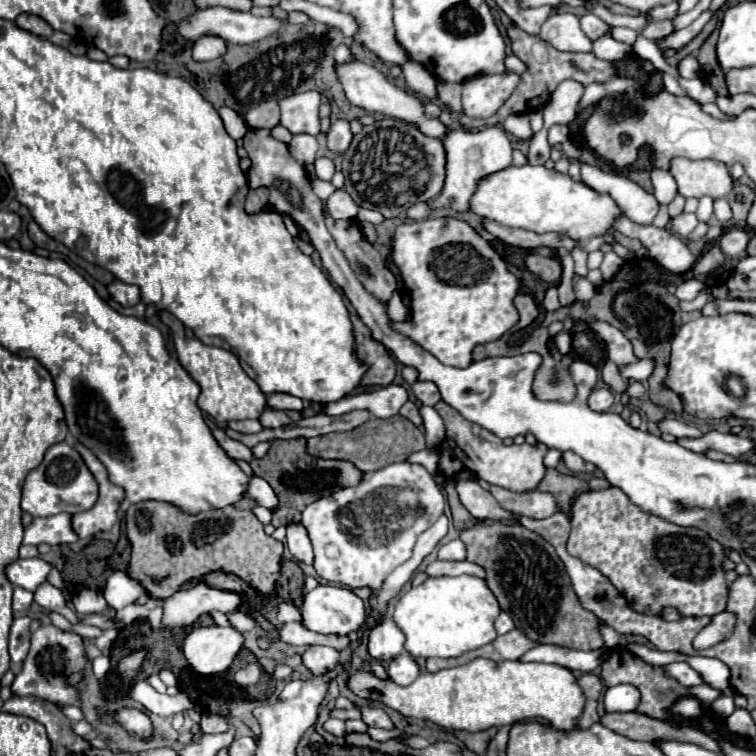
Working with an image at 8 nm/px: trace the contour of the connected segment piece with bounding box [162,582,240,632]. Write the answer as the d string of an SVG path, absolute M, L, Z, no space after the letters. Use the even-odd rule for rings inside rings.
M204 582L196 584L188 590L178 590L164 602L164 616L162 616L162 628L164 630L176 630L176 628L188 628L192 626L202 614L210 614L214 610L220 612L232 612L240 604L240 596L234 592L224 592L206 586Z

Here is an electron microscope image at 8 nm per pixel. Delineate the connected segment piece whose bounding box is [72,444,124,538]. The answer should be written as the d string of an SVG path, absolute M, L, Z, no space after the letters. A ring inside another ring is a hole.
M78 444L76 448L82 454L88 470L94 474L96 482L100 484L98 502L90 510L78 512L72 516L72 528L78 534L78 538L88 538L98 532L108 532L114 526L114 522L118 520L118 508L124 500L124 490L114 486L108 480L106 468L100 464L100 460L88 448L84 448L82 444Z

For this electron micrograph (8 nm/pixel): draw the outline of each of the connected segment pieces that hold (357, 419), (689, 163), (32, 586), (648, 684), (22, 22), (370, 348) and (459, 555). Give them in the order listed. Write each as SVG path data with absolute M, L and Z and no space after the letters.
M354 410L342 416L328 416L328 414L318 414L312 418L304 418L300 422L300 426L284 426L284 428L266 428L262 432L256 434L242 434L242 432L234 432L230 428L226 428L226 434L234 440L244 442L246 446L254 448L258 442L264 440L290 440L290 438L312 438L312 436L322 436L322 434L330 434L330 432L346 432L346 430L354 430L356 426L364 424L370 418L368 410Z
M672 160L672 176L678 182L678 192L684 198L710 196L714 200L726 198L734 188L728 166L718 160Z
M18 558L10 562L6 568L6 578L10 580L12 586L20 586L24 590L34 592L42 582L46 582L46 576L50 572L50 564L40 560L40 558Z
M610 650L610 658L608 662L602 664L602 678L606 682L606 686L616 686L616 684L632 684L636 686L640 692L642 692L642 702L638 706L638 712L642 714L648 714L652 718L658 718L658 720L670 720L670 706L682 698L682 696L688 696L688 690L678 684L676 680L672 678L666 678L658 668L642 662L642 660L636 660L636 656L632 656L628 650Z
M20 14L16 20L14 20L22 30L28 30L36 36L42 36L42 38L50 38L52 36L52 28L50 24L46 24L46 20L42 20L40 16L34 16L34 14Z
M352 316L350 320L354 326L354 352L358 360L368 366L366 374L362 376L360 388L392 384L396 376L396 366L392 356L378 340L372 338L370 328L366 328L366 324L358 316Z
M452 540L438 550L438 560L464 560L466 558L466 546L462 540Z

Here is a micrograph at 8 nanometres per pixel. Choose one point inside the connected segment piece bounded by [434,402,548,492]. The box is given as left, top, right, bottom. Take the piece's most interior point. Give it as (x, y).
(517, 468)

